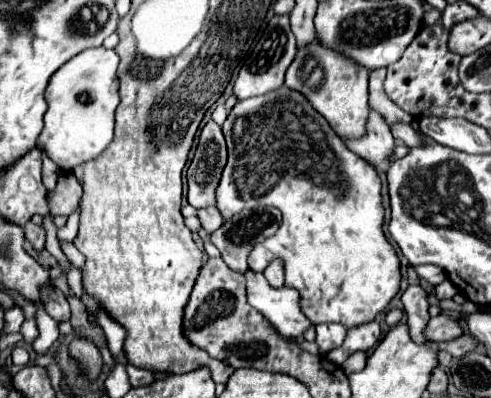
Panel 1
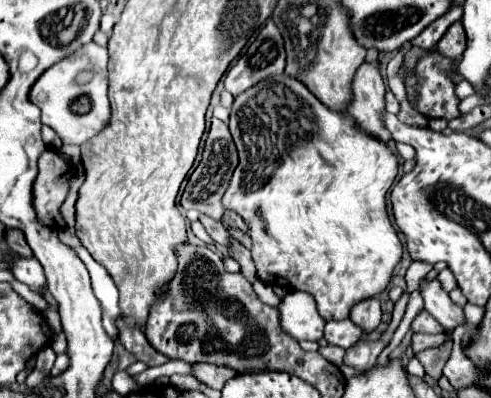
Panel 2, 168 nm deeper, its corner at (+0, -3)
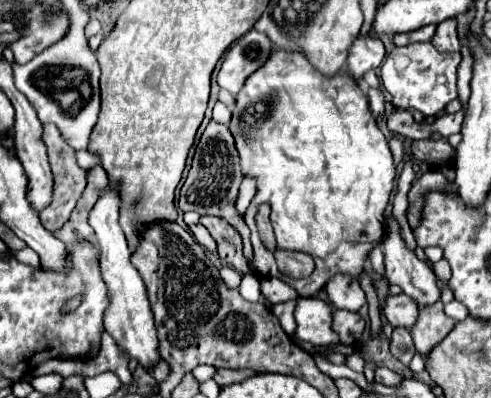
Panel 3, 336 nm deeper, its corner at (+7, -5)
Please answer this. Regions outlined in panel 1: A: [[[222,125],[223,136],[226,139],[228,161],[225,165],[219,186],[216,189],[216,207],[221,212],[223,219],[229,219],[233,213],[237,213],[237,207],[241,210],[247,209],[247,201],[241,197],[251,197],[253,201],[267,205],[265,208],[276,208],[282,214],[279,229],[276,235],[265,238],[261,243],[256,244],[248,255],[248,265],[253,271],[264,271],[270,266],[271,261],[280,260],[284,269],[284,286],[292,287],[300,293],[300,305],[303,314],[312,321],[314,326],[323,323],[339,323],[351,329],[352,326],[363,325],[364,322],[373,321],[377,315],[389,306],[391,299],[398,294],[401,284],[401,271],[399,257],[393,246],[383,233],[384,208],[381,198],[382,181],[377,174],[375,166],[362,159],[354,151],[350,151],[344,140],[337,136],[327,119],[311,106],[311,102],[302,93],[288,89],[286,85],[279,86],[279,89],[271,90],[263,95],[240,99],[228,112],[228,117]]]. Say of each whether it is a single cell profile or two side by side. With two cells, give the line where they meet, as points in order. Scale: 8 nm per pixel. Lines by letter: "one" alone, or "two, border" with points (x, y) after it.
A: one

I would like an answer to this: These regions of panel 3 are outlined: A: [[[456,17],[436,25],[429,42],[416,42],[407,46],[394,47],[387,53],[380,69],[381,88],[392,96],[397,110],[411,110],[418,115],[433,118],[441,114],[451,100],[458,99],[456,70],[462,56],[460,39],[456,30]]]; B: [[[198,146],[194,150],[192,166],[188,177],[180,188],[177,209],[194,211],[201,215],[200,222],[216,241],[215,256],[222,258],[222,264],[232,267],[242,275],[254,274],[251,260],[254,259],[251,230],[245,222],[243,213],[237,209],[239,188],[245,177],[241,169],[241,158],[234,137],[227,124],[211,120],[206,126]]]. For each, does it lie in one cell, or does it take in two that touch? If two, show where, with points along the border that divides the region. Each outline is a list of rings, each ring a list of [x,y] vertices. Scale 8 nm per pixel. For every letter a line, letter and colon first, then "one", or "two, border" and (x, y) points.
A: two, border (431, 41), (439, 51), (458, 51)
B: two, border (201, 215), (209, 214), (223, 217), (232, 225), (241, 238), (242, 253), (250, 261)

